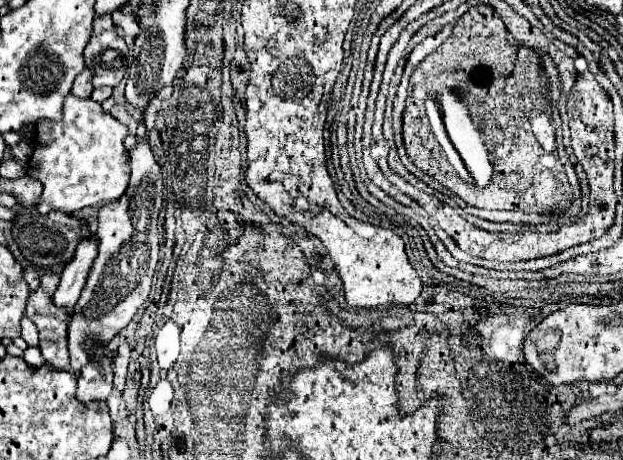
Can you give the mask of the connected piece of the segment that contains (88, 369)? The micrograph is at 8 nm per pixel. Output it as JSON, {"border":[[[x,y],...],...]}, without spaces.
{"border":[[[112,362],[86,364],[78,376],[76,398],[82,404],[90,402],[106,402],[112,390]]]}

